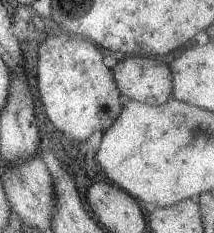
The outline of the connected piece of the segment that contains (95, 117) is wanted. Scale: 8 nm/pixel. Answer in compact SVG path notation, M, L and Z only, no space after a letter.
M48 35L38 47L36 79L44 111L57 131L72 141L87 141L90 136L110 129L122 111L120 93L111 69L102 62L104 55L89 39Z

